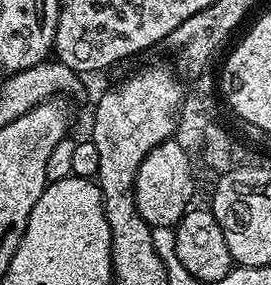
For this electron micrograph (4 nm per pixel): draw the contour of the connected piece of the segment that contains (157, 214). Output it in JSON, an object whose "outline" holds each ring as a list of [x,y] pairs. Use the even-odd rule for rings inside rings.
{"outline":[[[175,138],[167,139],[146,157],[136,179],[138,213],[154,227],[175,228],[180,218],[193,206],[192,194],[196,191],[196,175],[192,172],[192,159]]]}

